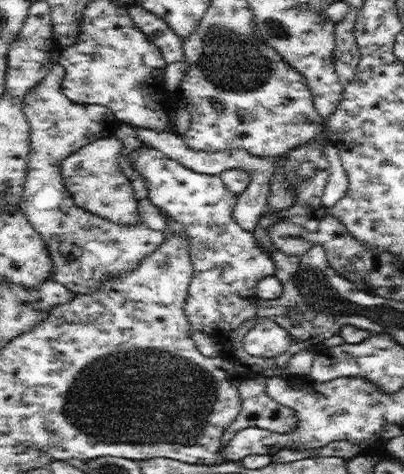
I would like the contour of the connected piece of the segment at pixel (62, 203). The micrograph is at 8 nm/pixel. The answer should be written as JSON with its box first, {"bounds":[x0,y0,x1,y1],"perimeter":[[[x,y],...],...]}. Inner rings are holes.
{"bounds":[18,65,166,295],"perimeter":[[[54,65],[50,73],[24,97],[22,111],[30,127],[30,151],[26,159],[24,191],[18,207],[28,223],[40,233],[48,249],[54,267],[52,279],[74,295],[88,295],[94,293],[102,281],[134,271],[144,257],[152,255],[166,241],[166,233],[154,231],[144,223],[112,223],[74,205],[74,199],[62,181],[62,161],[96,139],[112,137],[120,129],[122,121],[118,121],[108,107],[70,101],[62,93],[62,79],[64,67]]]}

